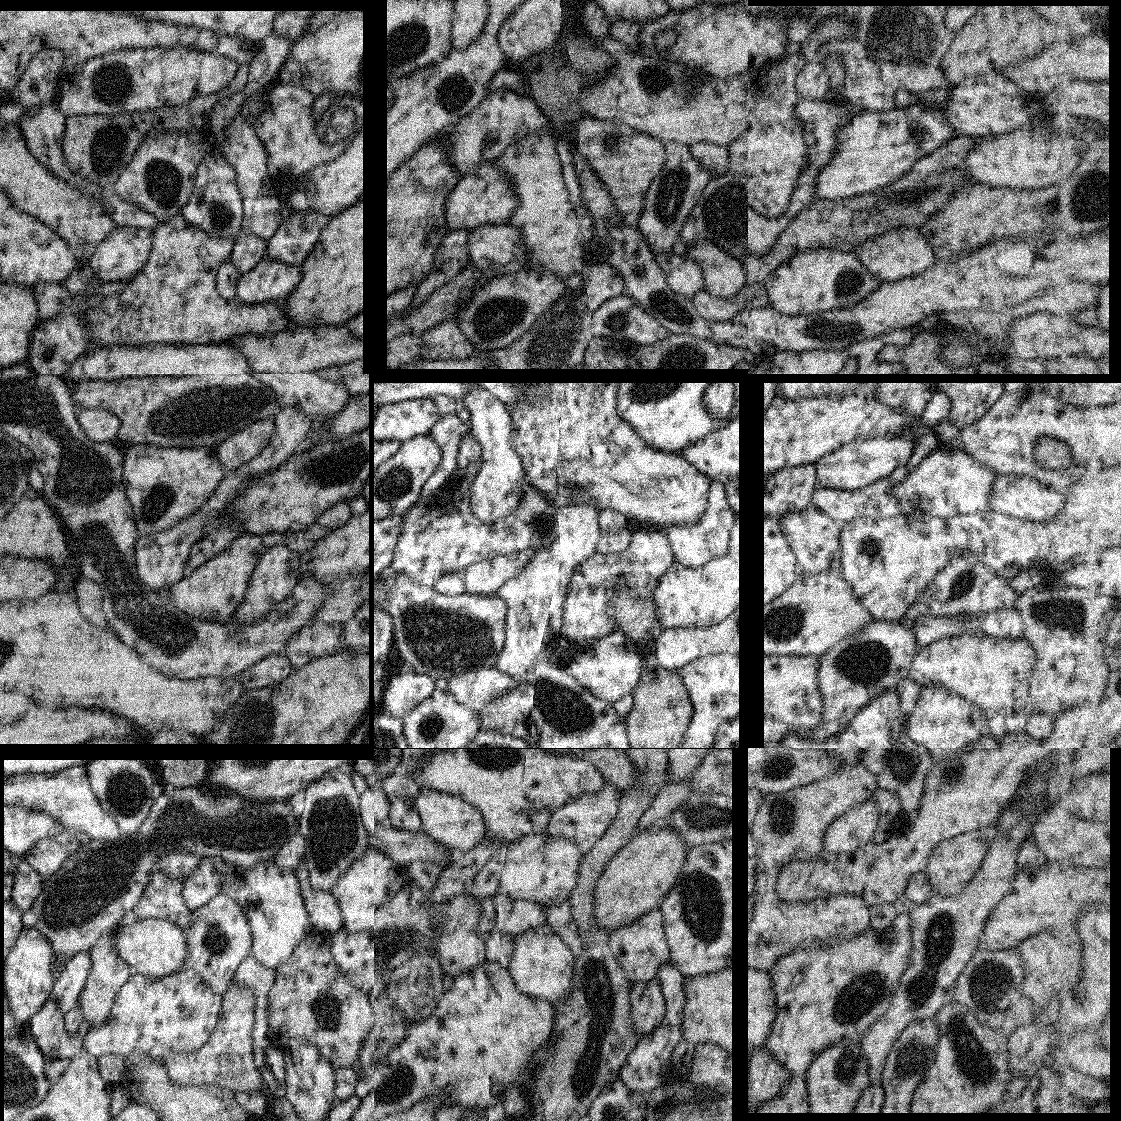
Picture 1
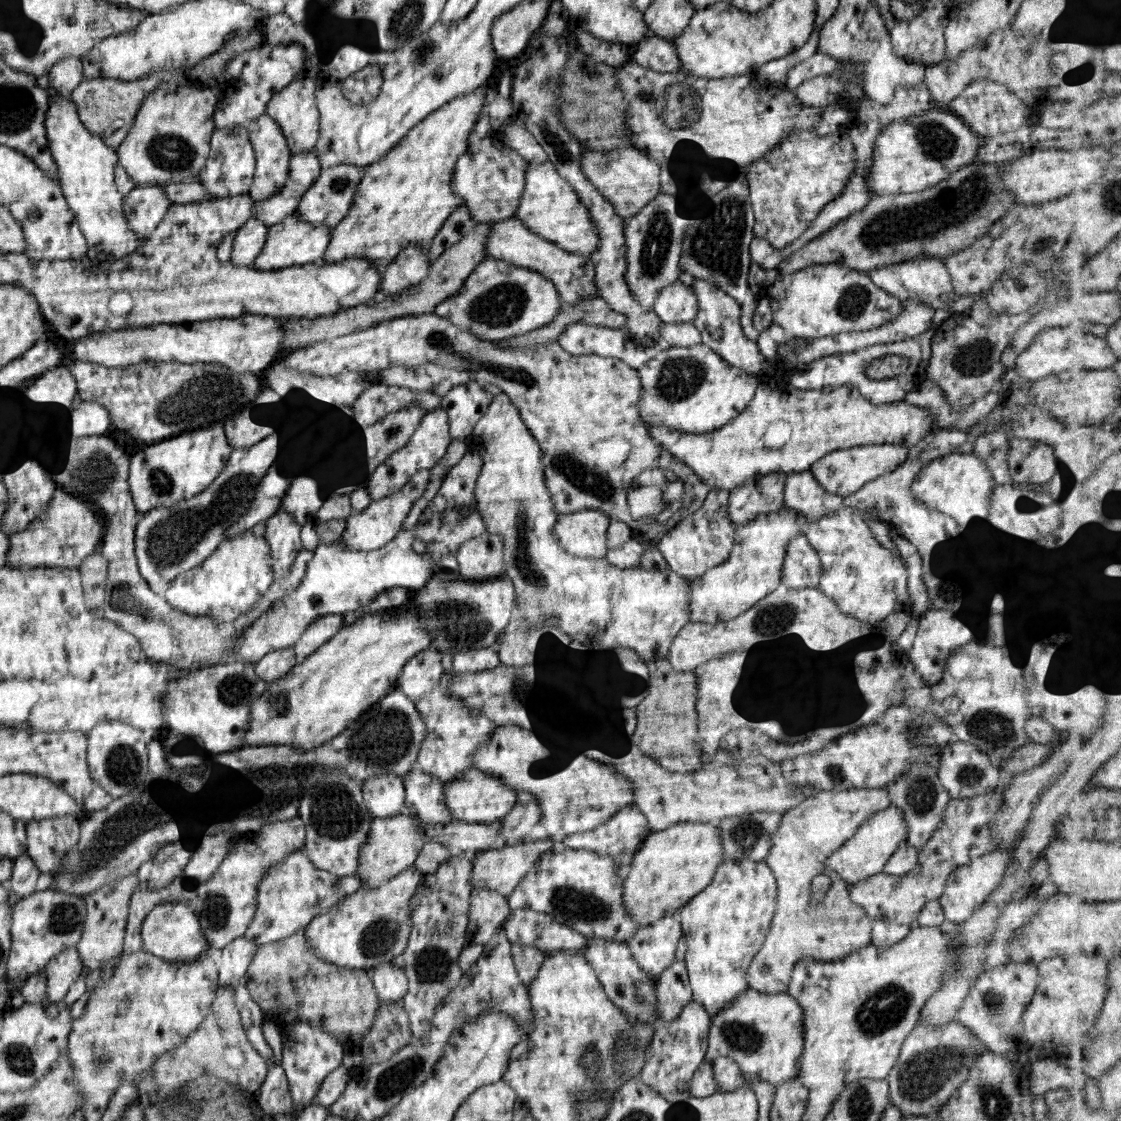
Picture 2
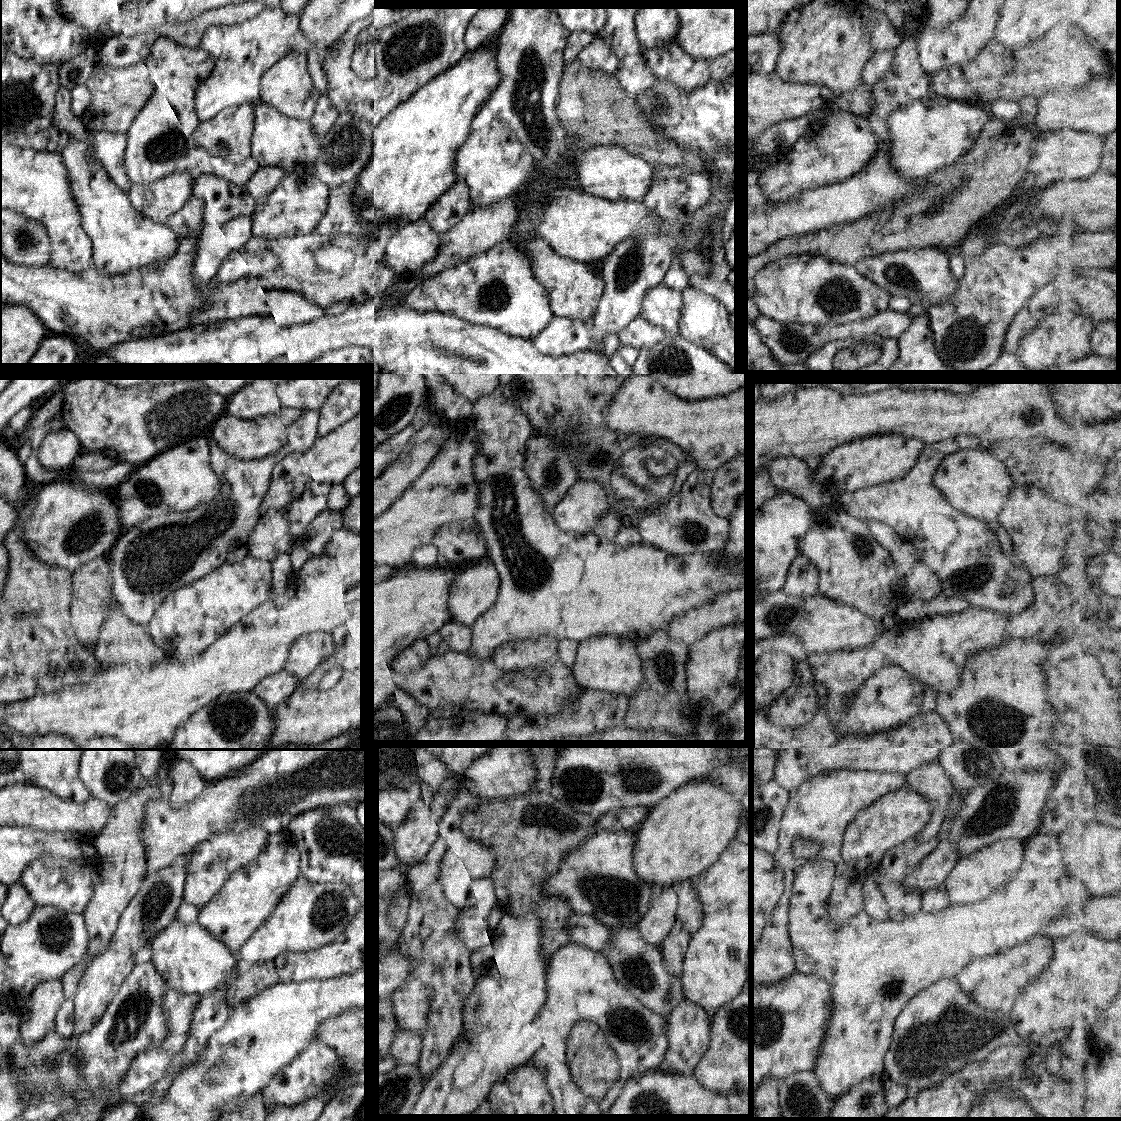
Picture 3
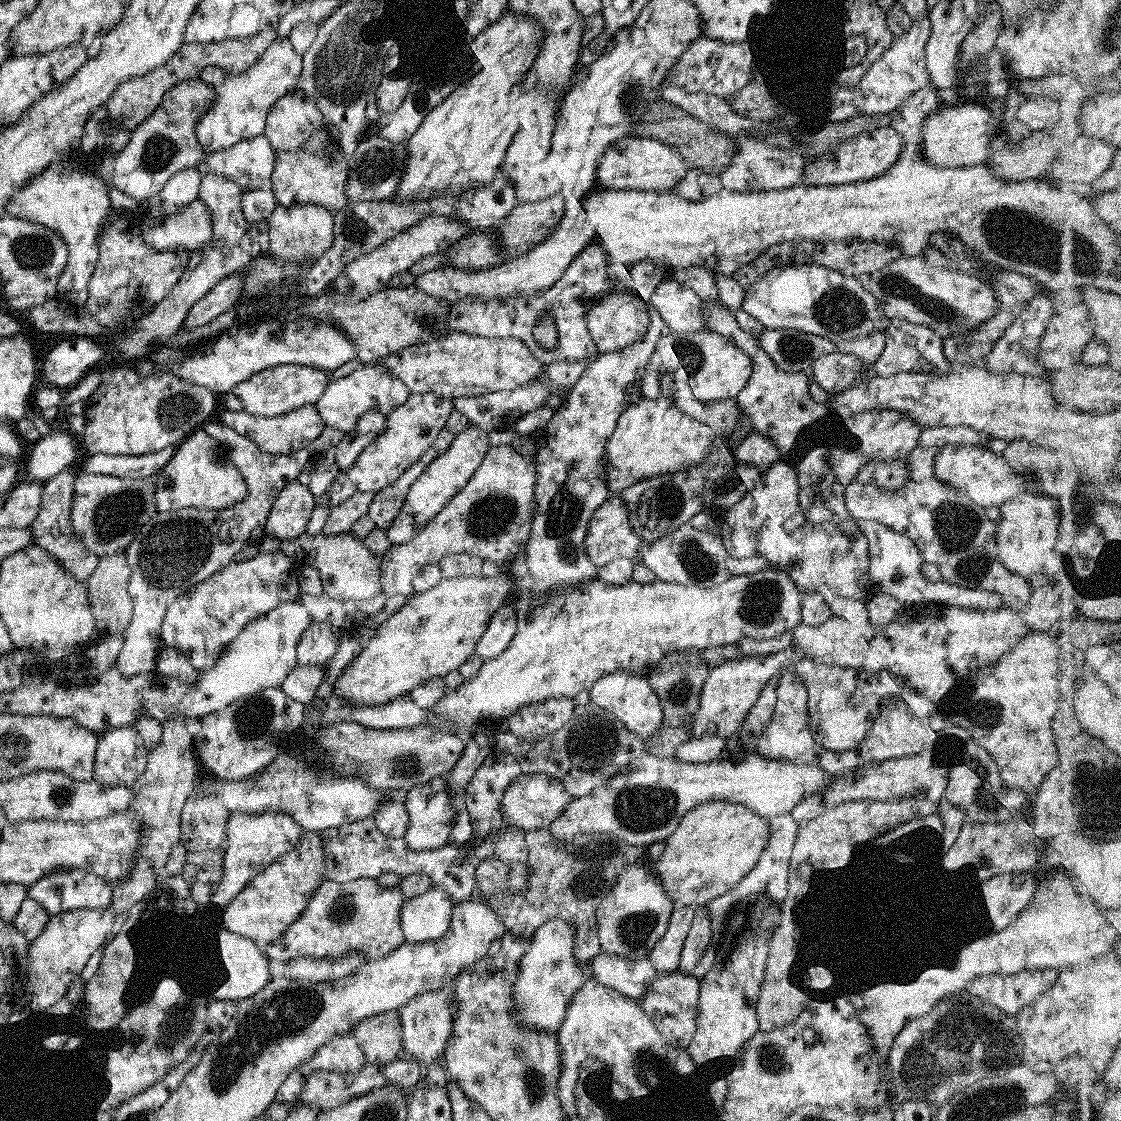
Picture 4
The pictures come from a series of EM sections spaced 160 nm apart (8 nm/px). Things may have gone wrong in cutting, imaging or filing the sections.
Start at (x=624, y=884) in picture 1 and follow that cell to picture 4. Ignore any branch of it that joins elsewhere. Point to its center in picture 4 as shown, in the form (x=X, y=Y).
(x=715, y=844)

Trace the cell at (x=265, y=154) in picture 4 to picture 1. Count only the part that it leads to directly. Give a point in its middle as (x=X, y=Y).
(x=215, y=206)

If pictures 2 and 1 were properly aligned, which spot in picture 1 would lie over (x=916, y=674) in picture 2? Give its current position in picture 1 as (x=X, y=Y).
(x=933, y=669)

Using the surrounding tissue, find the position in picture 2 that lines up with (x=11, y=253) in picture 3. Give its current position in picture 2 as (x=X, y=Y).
(x=4, y=252)

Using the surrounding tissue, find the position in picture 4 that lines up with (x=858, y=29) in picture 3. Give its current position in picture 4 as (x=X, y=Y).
(x=859, y=33)

